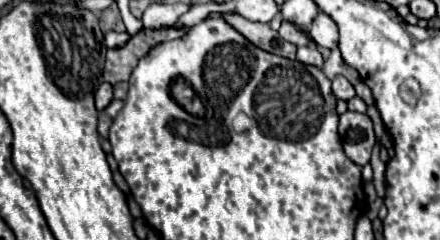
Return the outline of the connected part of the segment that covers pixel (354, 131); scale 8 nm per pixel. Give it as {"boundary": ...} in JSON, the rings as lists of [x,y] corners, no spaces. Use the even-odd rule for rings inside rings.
{"boundary":[[[345,112],[339,120],[339,136],[343,140],[345,154],[359,166],[365,166],[371,158],[371,150],[375,146],[373,122],[367,114],[361,112]]]}

